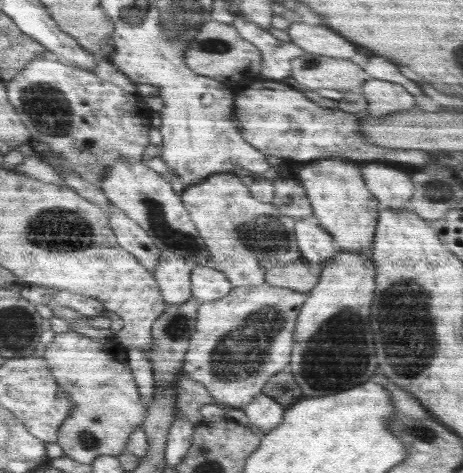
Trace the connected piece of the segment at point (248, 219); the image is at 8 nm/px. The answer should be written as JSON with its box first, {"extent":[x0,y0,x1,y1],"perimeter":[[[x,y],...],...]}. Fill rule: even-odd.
{"extent":[181,173,302,288],"perimeter":[[[234,173],[214,174],[208,176],[206,181],[186,186],[181,202],[210,253],[207,267],[224,273],[232,288],[263,286],[268,269],[280,264],[302,261],[302,255],[300,255],[302,251],[294,239],[294,219],[280,215],[280,211],[274,204],[266,205],[254,199],[248,193],[248,187],[242,185]]]}

